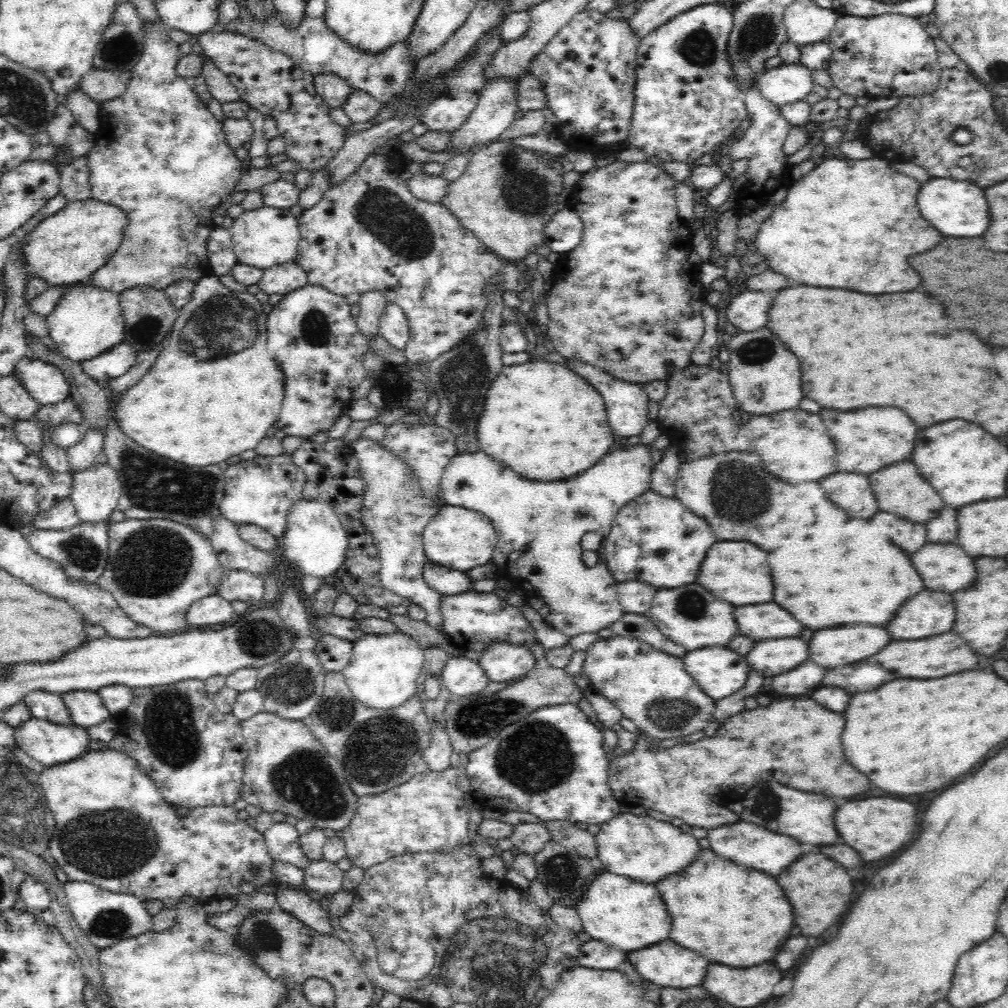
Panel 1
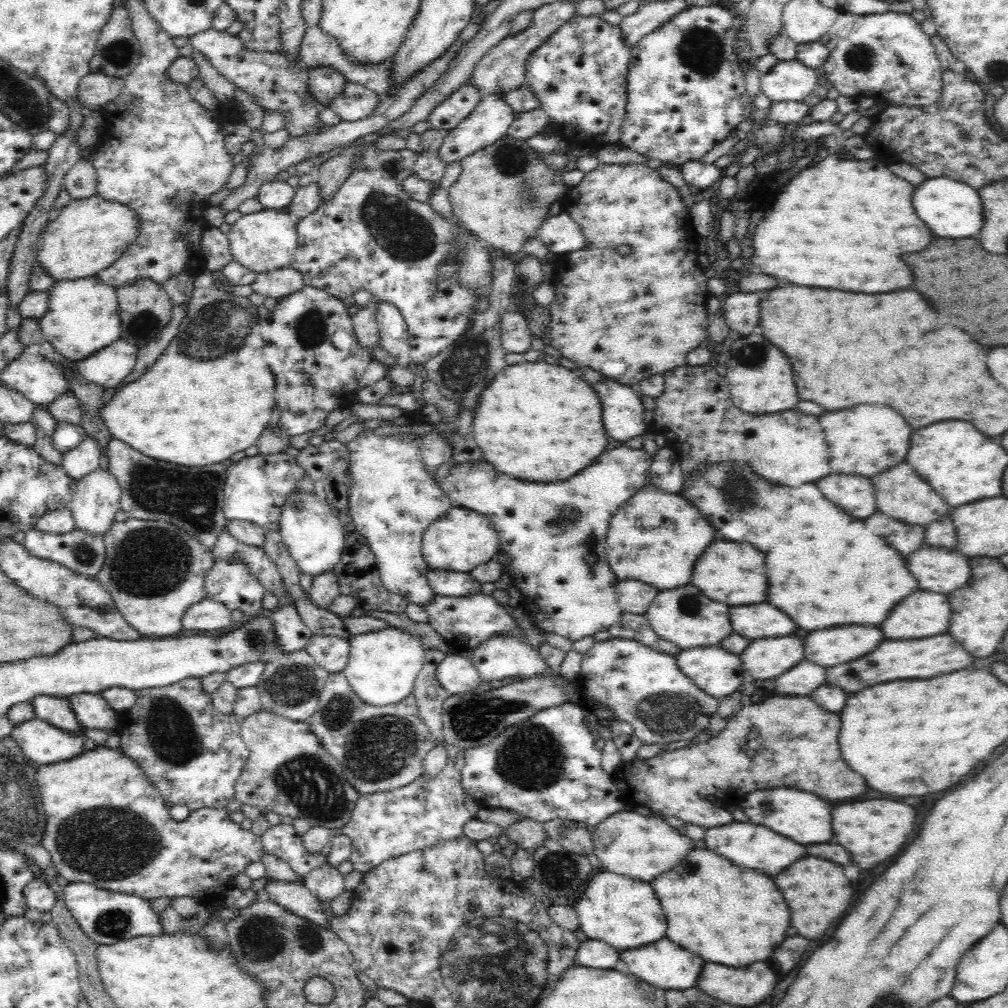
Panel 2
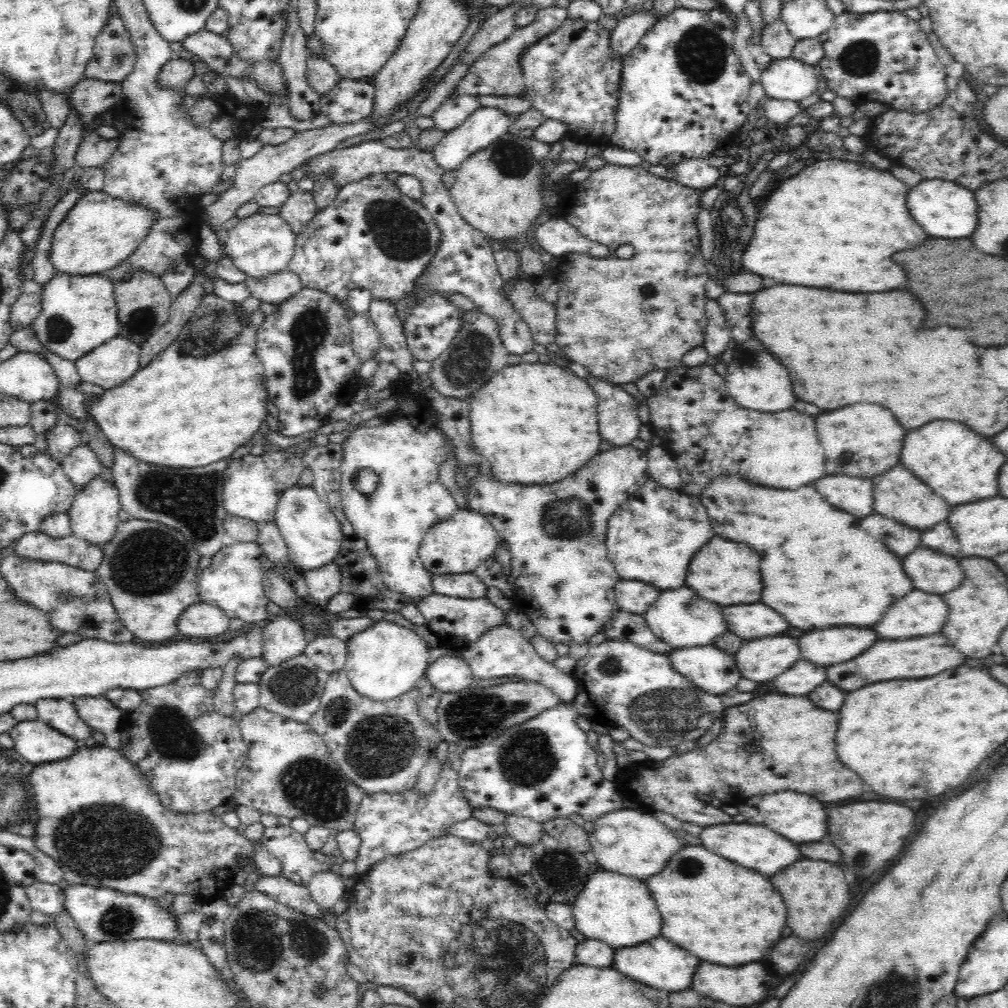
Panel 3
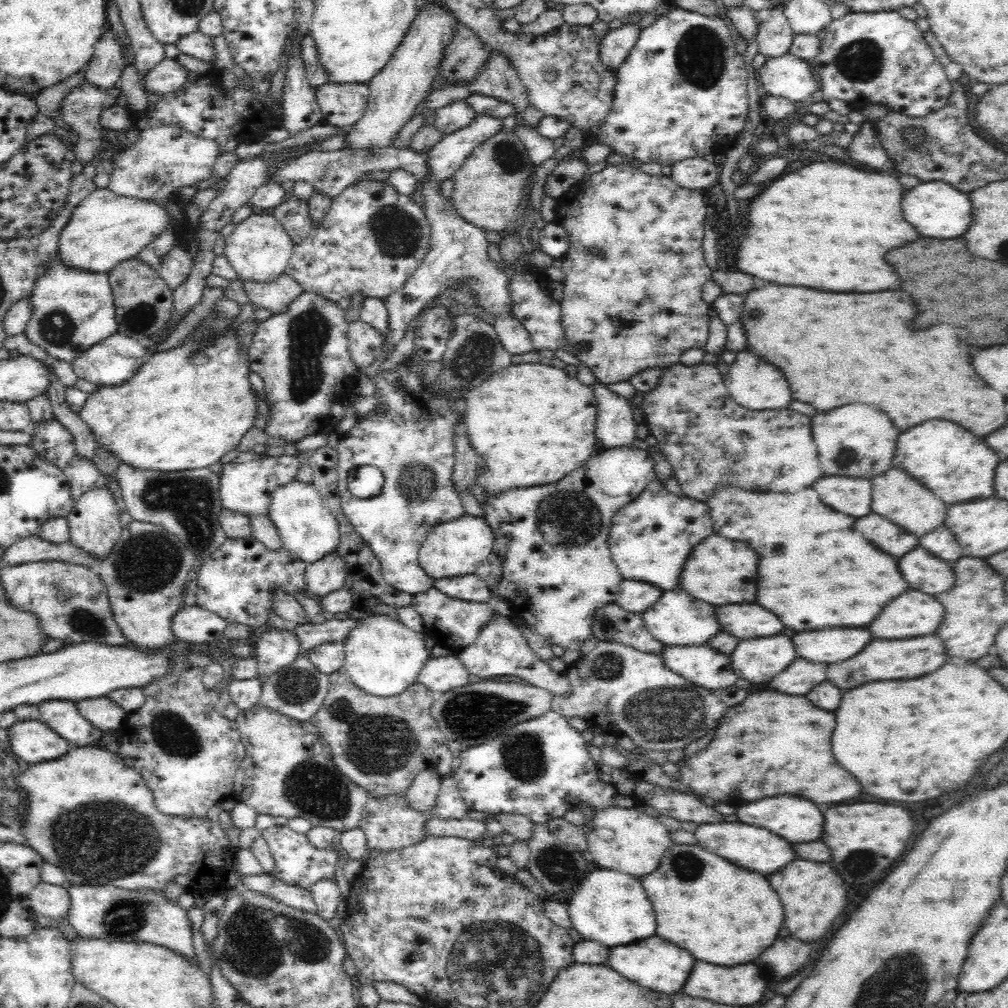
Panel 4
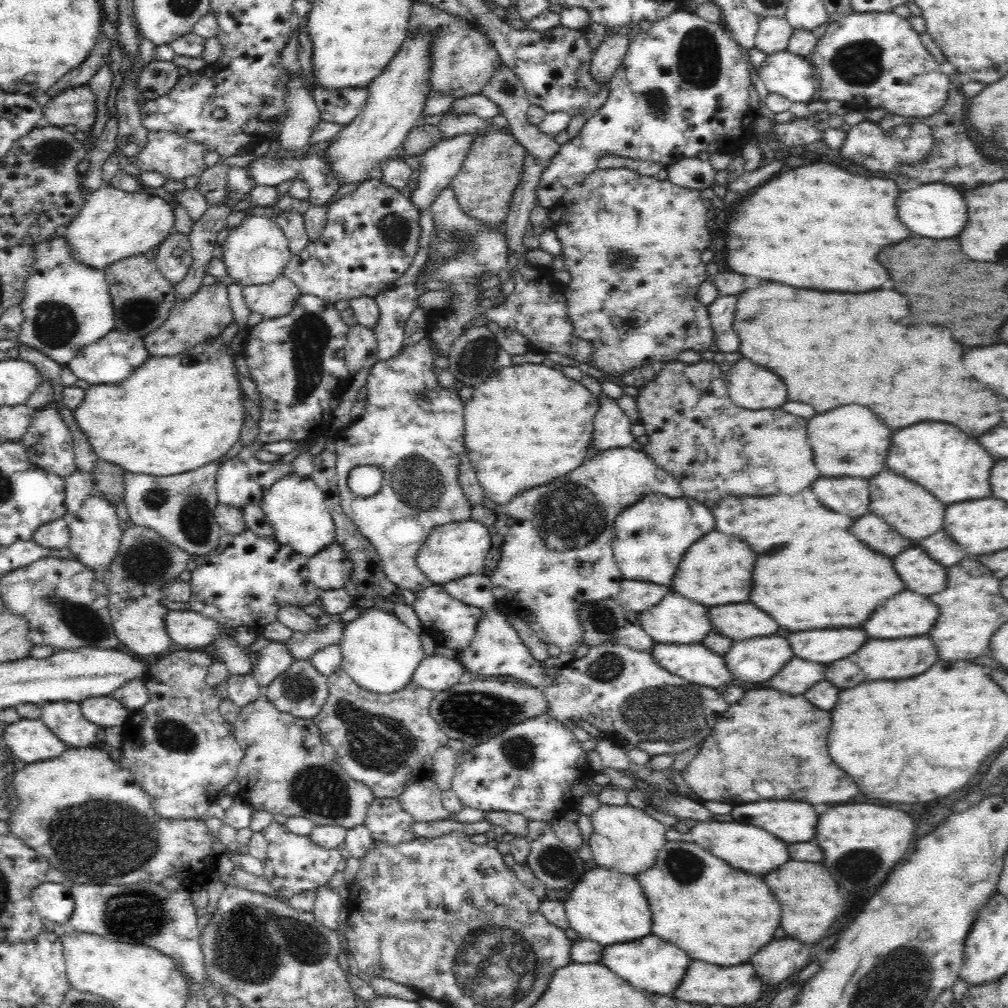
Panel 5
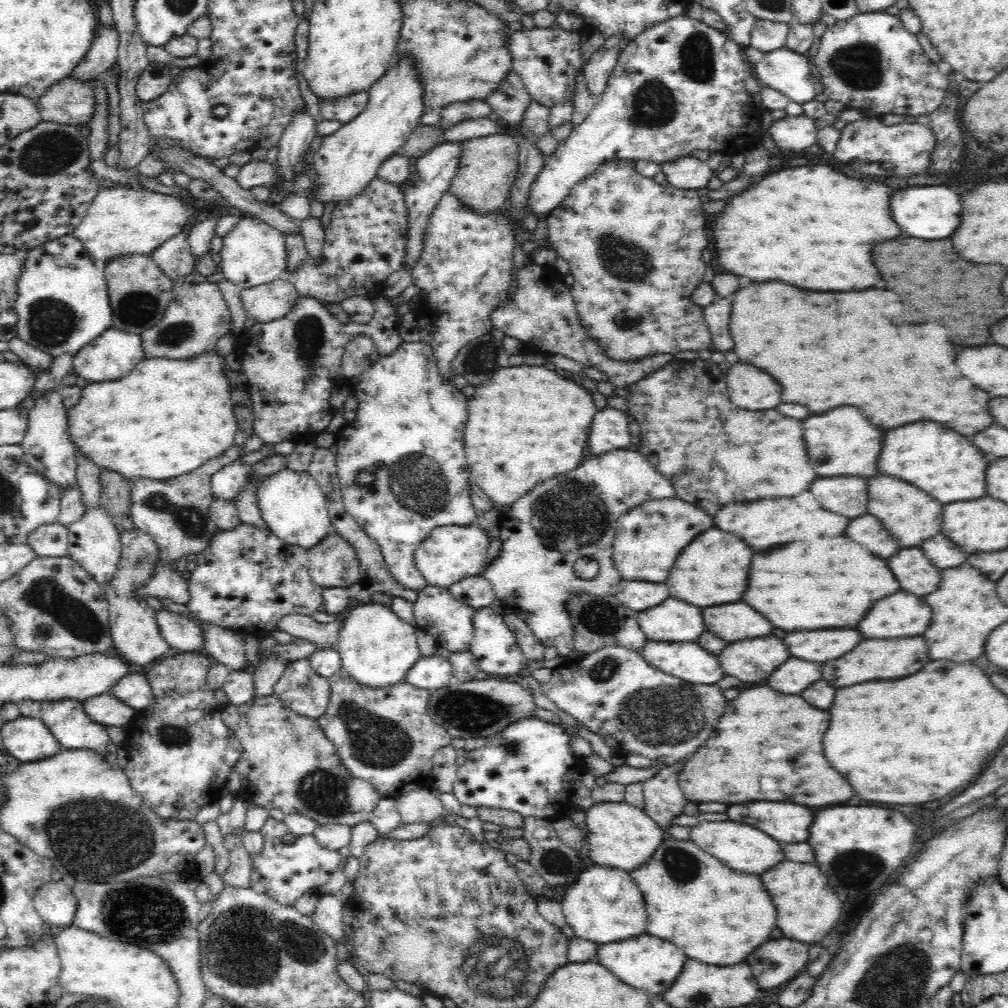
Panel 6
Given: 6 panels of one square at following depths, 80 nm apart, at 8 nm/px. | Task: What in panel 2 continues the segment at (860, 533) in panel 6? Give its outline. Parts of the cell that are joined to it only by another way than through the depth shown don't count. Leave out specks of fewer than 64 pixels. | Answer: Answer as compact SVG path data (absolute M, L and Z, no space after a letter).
M872 514L870 518L864 520L868 528L872 528L878 536L882 536L894 550L898 550L902 556L908 556L920 548L924 542L924 528L901 521L894 520L885 514Z

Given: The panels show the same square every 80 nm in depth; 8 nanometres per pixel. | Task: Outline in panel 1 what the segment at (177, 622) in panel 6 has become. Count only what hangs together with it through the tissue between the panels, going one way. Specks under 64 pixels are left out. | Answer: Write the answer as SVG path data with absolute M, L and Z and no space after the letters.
M206 596L192 605L186 613L186 624L195 626L214 626L233 622L232 605L218 596Z

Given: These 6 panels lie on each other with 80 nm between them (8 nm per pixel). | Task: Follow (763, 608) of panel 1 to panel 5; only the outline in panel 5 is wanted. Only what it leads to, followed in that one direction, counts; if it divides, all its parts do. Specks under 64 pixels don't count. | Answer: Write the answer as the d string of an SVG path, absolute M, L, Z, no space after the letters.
M724 604L710 608L710 624L712 630L732 638L732 640L748 640L754 636L770 636L776 634L778 624L758 610L754 604Z

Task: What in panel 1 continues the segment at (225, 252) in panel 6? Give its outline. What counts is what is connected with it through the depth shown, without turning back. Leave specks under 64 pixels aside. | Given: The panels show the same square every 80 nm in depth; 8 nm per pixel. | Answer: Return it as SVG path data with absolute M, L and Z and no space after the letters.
M263 205L259 209L244 211L233 220L229 228L232 250L237 262L265 271L294 261L298 242L301 238L298 228L299 219L292 217L288 209L277 209Z

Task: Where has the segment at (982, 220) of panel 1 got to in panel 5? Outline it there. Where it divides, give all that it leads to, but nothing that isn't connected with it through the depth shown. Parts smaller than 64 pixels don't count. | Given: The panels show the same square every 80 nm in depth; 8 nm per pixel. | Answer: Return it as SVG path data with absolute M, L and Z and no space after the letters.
M922 184L914 190L900 192L896 200L898 218L906 228L922 238L954 238L966 226L966 204L962 194L946 184Z

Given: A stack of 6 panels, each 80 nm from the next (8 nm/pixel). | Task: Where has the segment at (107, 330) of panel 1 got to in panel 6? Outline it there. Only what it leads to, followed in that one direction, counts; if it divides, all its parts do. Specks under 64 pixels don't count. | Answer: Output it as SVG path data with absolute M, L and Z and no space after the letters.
M73 234L27 252L12 309L17 314L17 336L50 356L64 352L75 355L82 346L113 327L105 271L97 267L82 241Z

